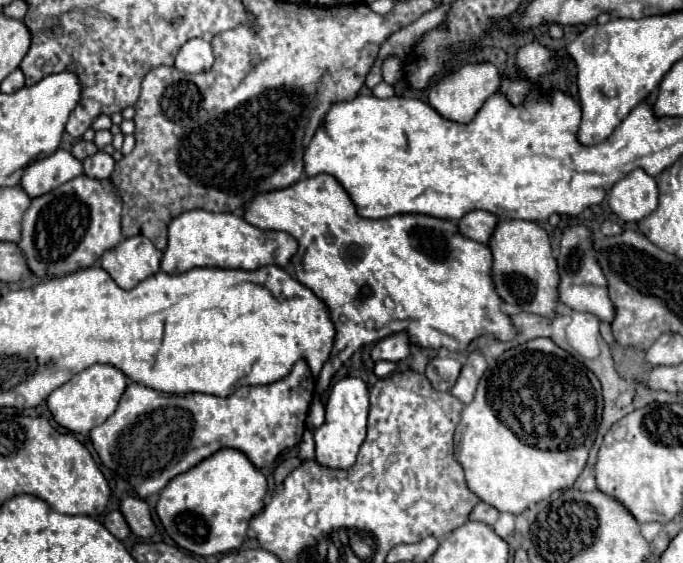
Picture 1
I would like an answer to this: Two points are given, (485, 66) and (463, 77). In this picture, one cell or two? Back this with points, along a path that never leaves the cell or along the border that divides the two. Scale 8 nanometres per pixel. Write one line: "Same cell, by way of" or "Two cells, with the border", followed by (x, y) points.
Same cell, by way of (475, 77)

